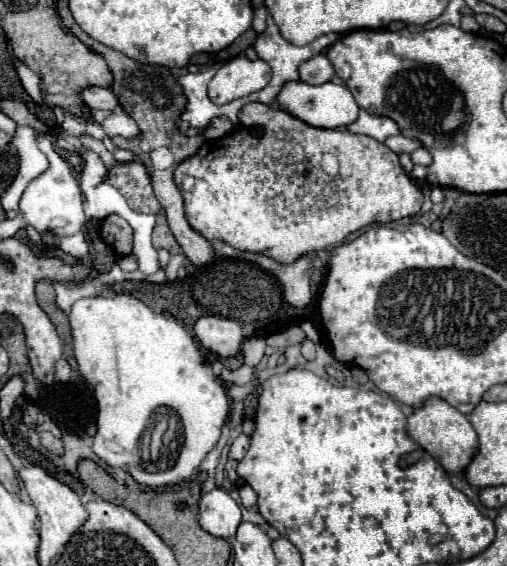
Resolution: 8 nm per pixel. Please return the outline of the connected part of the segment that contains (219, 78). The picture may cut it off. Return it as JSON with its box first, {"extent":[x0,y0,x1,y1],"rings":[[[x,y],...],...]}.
{"extent":[208,57,272,105],"rings":[[[236,57],[236,59],[228,61],[226,65],[222,65],[218,69],[218,73],[212,77],[212,81],[208,83],[208,97],[214,105],[226,105],[234,99],[240,99],[240,97],[246,97],[254,91],[264,89],[270,83],[270,77],[272,77],[272,69],[266,61],[262,61],[262,59],[250,61],[248,57]]]}

